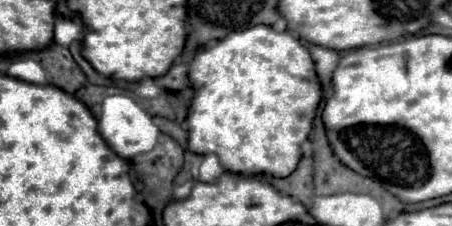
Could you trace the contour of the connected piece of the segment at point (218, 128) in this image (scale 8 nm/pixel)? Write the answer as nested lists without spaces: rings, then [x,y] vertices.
[[[251,26],[251,28],[245,28],[245,30],[237,30],[237,32],[231,32],[229,36],[221,38],[215,42],[215,46],[207,46],[207,48],[201,48],[191,64],[189,64],[189,82],[191,82],[191,88],[193,88],[193,100],[189,104],[189,112],[187,112],[187,130],[189,130],[189,150],[195,152],[195,154],[215,154],[221,162],[221,166],[227,170],[227,172],[235,172],[235,174],[271,174],[271,176],[277,176],[277,178],[285,178],[289,176],[299,160],[301,160],[301,144],[307,140],[309,132],[311,132],[311,122],[315,118],[315,110],[321,102],[321,96],[323,96],[323,88],[319,84],[319,78],[315,74],[315,64],[311,60],[311,54],[305,46],[299,44],[299,40],[295,36],[291,36],[289,32],[275,32],[271,26]]]

